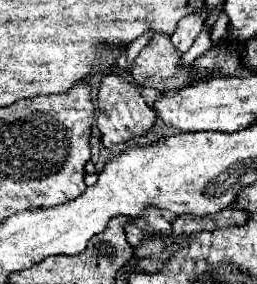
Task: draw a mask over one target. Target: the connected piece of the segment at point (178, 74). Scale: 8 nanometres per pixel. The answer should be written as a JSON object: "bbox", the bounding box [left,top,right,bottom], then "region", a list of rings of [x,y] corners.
{"bbox":[131,36,193,92],"region":[[[153,36],[141,50],[131,70],[136,84],[160,92],[183,88],[193,80],[189,68],[181,68],[181,52],[171,44],[169,36]]]}

